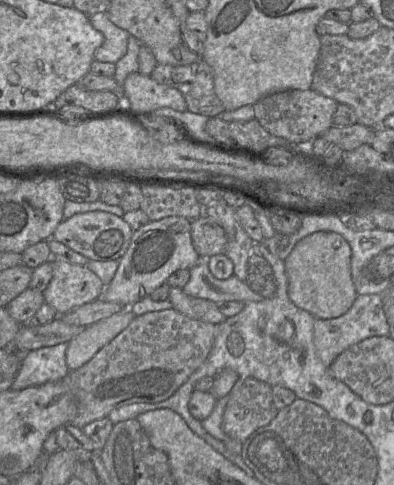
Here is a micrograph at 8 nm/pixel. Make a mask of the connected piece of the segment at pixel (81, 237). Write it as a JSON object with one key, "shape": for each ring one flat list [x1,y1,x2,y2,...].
{"shape":[[90,211,74,214,69,219,61,221,52,238,90,260,108,261,119,260,125,254,132,234,132,228,122,217,105,211]]}

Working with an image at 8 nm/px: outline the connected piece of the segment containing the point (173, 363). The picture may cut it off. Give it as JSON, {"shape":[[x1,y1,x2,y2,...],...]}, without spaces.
{"shape":[[173,308,136,316,87,363,62,379,76,399,78,411,71,425,82,429,117,408,134,403,158,403,168,399,207,359,215,340,215,325,189,318]]}

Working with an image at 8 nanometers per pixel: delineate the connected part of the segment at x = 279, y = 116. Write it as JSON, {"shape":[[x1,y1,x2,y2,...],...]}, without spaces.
{"shape":[[310,88,270,94,256,102,253,107,255,118,270,133,292,144,309,144,333,126,333,117,338,103]]}

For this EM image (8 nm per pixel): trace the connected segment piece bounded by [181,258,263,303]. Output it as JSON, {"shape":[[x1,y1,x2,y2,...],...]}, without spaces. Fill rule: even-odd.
{"shape":[[201,259,190,269,190,278,181,288,192,297,207,299,215,303,239,301,243,303,261,301,260,293,251,290,235,275,228,279,217,279,209,270,207,259]]}

